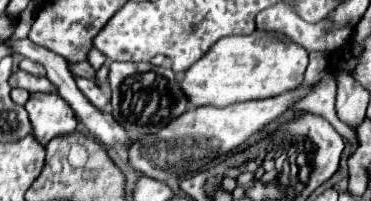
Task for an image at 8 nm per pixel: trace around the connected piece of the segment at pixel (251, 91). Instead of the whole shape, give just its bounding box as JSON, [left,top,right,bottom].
[180,32,309,108]

